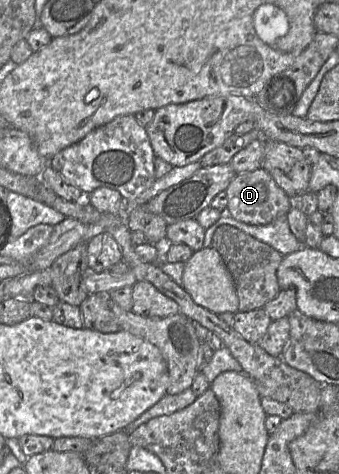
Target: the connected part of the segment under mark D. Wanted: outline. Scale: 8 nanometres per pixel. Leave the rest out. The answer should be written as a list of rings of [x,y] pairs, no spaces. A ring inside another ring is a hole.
[[[262,167],[250,172],[242,172],[235,175],[226,189],[228,199],[226,212],[234,219],[255,226],[270,224],[281,216],[287,215],[295,206],[274,178]]]

